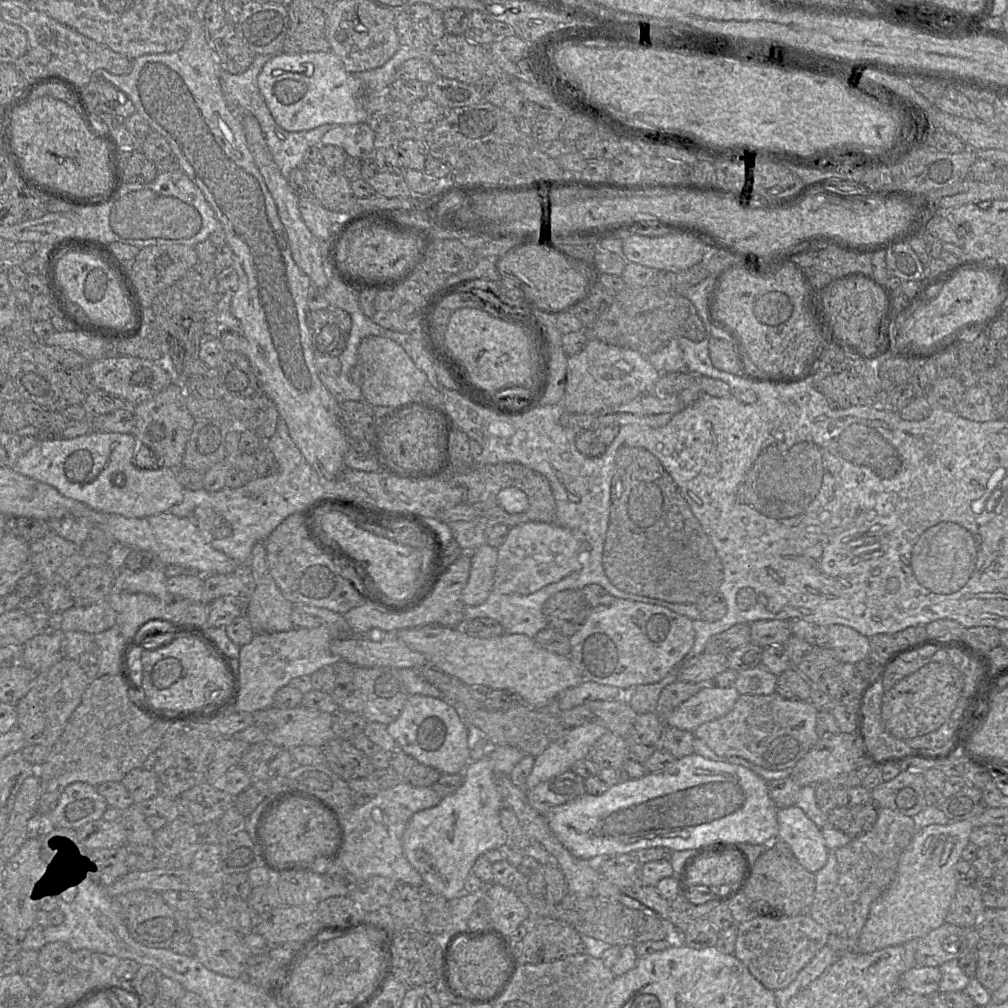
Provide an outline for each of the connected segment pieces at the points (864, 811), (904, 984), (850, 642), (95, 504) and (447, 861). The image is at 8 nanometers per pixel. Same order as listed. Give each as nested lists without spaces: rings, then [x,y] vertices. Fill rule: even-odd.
[[[873,802],[851,807],[836,806],[828,815],[828,825],[850,839],[862,837],[875,825],[880,808]]]
[[[915,966],[906,971],[899,980],[899,987],[912,993],[932,996],[939,992],[942,975],[937,966]]]
[[[844,625],[828,627],[830,647],[842,663],[857,664],[871,654],[869,638]]]
[[[92,430],[72,439],[40,436],[37,443],[16,461],[13,468],[24,476],[53,486],[66,497],[105,514],[141,518],[169,512],[172,506],[179,504],[183,499],[183,486],[177,479],[176,470],[169,467],[141,469],[136,466],[136,458],[141,453],[142,444],[132,433]],[[118,474],[125,475],[125,482],[121,488],[112,484],[113,476]]]
[[[491,746],[481,759],[468,763],[463,771],[463,783],[455,792],[443,797],[436,806],[412,815],[403,834],[402,847],[405,857],[431,891],[447,900],[458,897],[464,892],[465,879],[475,860],[486,851],[506,844],[506,833],[499,820],[499,811],[504,801],[496,786],[496,775],[510,775],[514,766],[525,755],[528,754],[512,746]]]

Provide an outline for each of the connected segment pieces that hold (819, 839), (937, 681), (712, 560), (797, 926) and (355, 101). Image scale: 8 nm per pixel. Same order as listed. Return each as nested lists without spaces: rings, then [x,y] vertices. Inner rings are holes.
[[[798,806],[778,807],[777,839],[791,848],[797,861],[815,874],[828,859],[822,829],[819,828]]]
[[[930,662],[903,678],[882,698],[882,720],[896,738],[909,740],[939,729],[952,715],[964,688],[961,672],[951,664]]]
[[[626,447],[616,454],[603,567],[610,582],[619,590],[670,603],[695,605],[703,594],[719,591],[723,582],[723,564],[700,521],[661,461],[645,448]]]
[[[809,914],[797,916],[757,915],[754,919],[737,924],[737,939],[733,955],[768,990],[787,987],[798,973],[823,948],[830,933]]]
[[[332,51],[274,55],[263,66],[258,87],[276,123],[289,132],[309,131],[325,124],[369,121],[364,84],[357,75],[345,69],[341,59]]]

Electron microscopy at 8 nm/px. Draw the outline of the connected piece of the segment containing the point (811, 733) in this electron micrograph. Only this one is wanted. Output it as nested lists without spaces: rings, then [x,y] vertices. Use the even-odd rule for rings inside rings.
[[[778,693],[740,695],[729,713],[702,723],[694,730],[694,735],[719,756],[741,757],[770,771],[791,770],[820,740],[816,732],[817,714],[817,709],[809,701],[789,700]]]

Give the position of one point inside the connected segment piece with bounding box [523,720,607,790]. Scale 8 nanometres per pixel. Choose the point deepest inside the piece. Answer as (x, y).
(559, 757)

